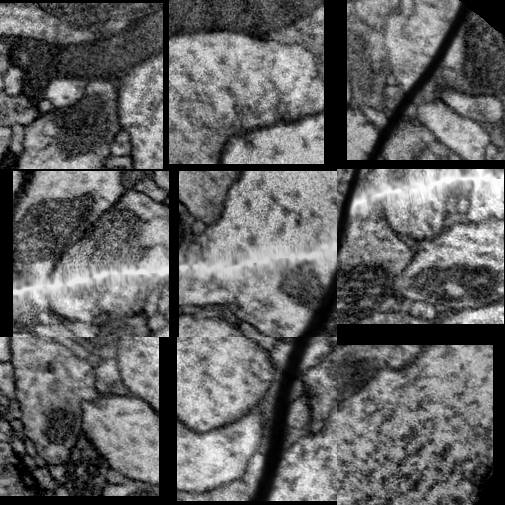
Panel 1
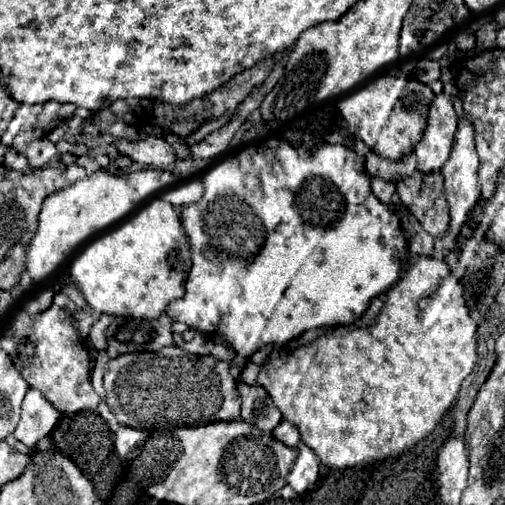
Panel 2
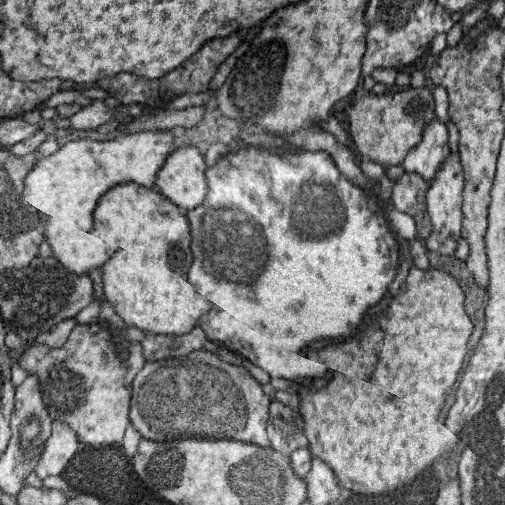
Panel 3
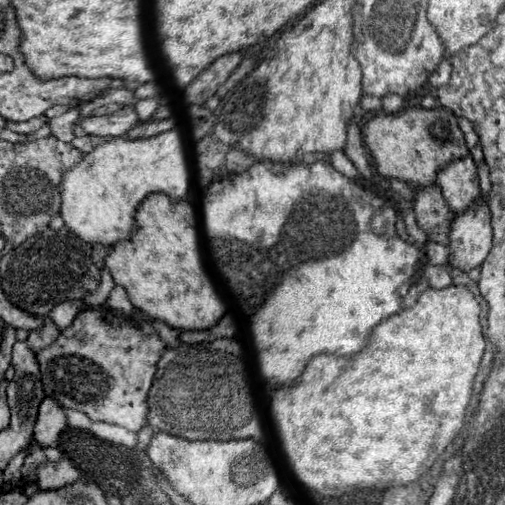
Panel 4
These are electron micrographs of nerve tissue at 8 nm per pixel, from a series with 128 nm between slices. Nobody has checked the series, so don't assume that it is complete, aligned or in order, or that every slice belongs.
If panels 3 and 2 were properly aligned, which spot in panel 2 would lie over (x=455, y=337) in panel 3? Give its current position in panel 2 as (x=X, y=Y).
(x=469, y=337)

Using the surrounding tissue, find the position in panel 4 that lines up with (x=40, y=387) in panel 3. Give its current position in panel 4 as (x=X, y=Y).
(x=36, y=367)

